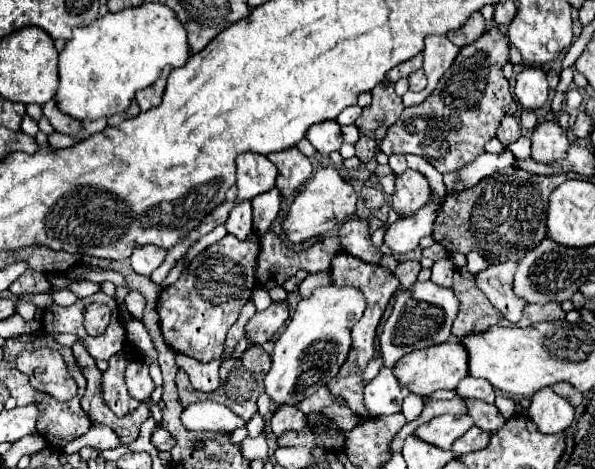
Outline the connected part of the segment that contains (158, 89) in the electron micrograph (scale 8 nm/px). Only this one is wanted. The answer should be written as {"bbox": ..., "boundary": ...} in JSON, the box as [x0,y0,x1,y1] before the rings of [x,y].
{"bbox":[136,67,172,111],"boundary":[[[166,67],[162,71],[162,75],[158,77],[158,81],[154,81],[154,85],[150,85],[150,87],[146,87],[146,89],[142,89],[142,91],[136,93],[136,101],[138,101],[138,105],[140,105],[142,111],[148,111],[148,109],[160,105],[162,95],[164,95],[164,87],[166,87],[166,79],[168,79],[170,71],[172,69]]]}

